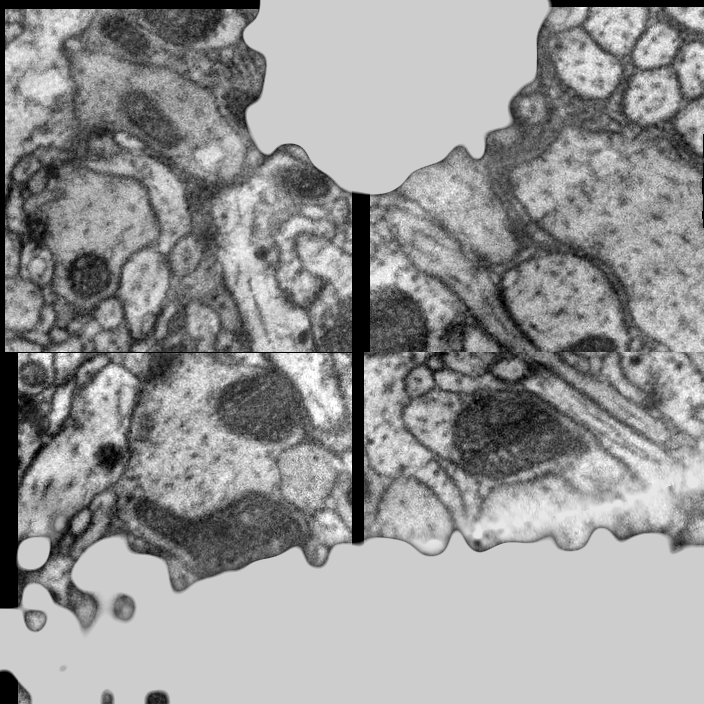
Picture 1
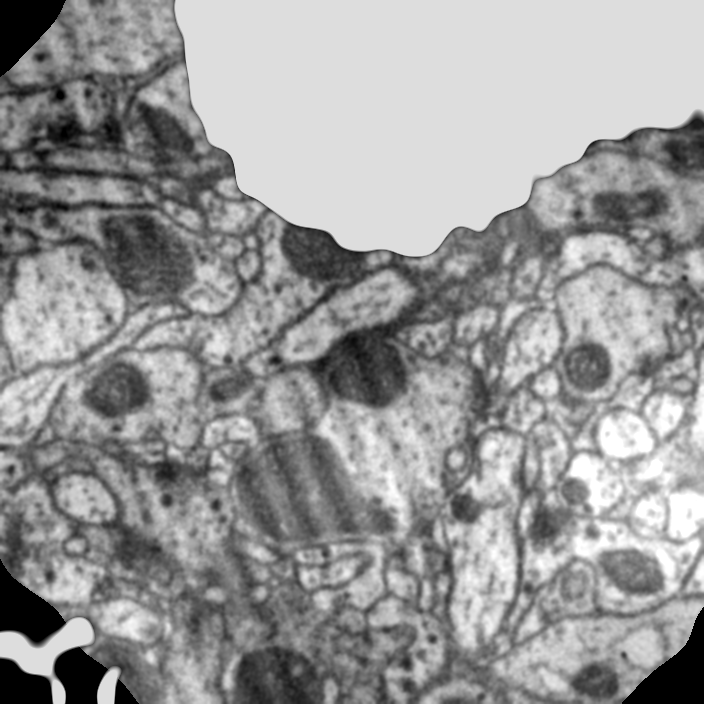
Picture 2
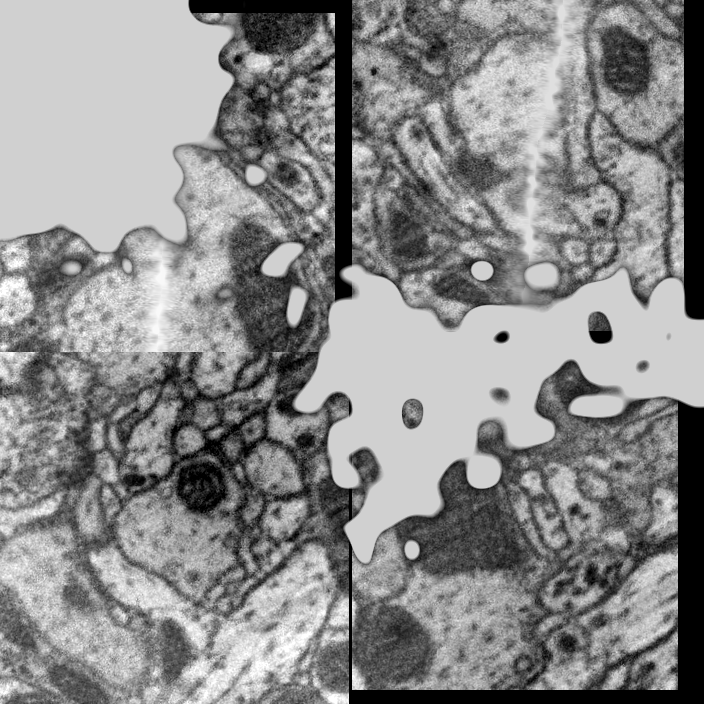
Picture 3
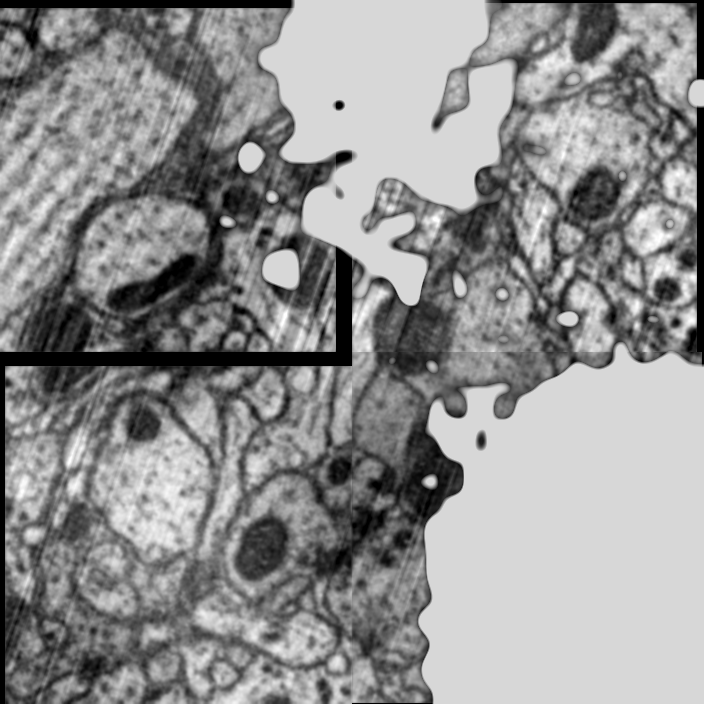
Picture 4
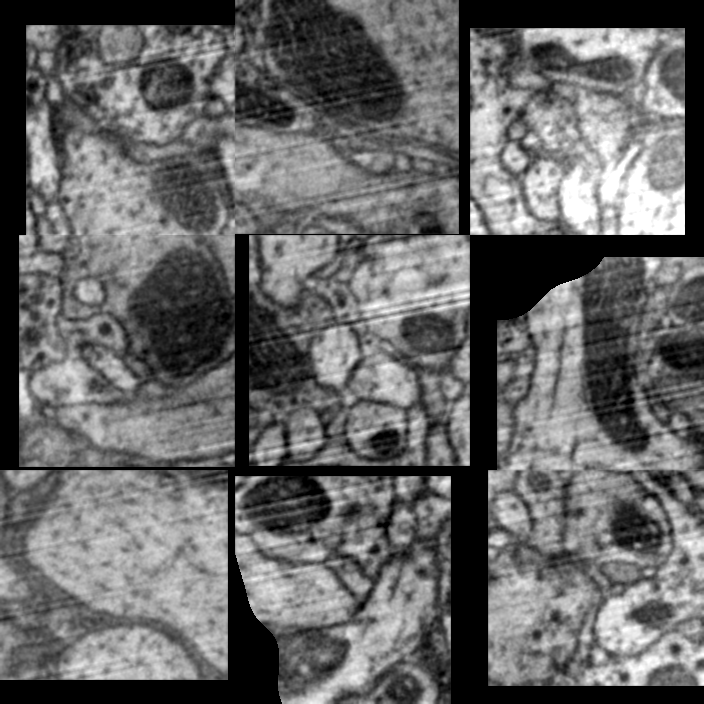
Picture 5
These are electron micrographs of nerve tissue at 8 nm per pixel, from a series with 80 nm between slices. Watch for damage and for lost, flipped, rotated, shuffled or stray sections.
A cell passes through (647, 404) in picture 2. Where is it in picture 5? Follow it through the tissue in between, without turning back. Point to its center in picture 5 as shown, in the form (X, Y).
(335, 353)

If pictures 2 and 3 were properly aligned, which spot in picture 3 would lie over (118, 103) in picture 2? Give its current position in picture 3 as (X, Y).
(393, 263)

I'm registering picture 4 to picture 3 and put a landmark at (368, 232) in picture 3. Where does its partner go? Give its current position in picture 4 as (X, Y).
(24, 335)

